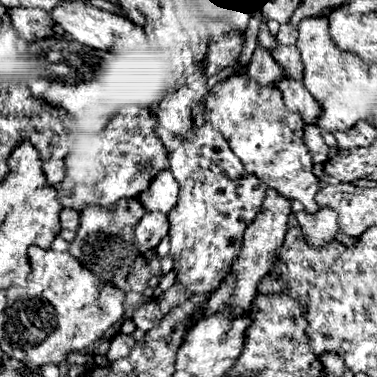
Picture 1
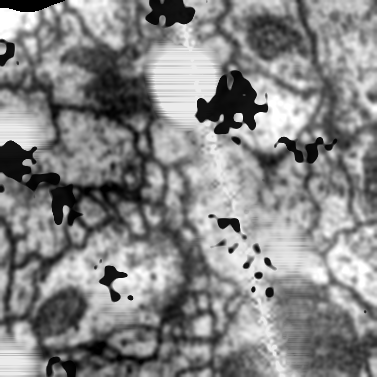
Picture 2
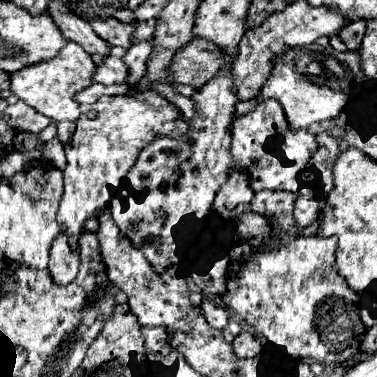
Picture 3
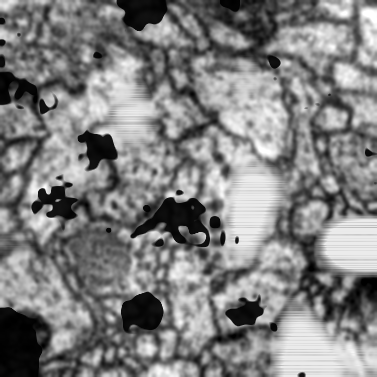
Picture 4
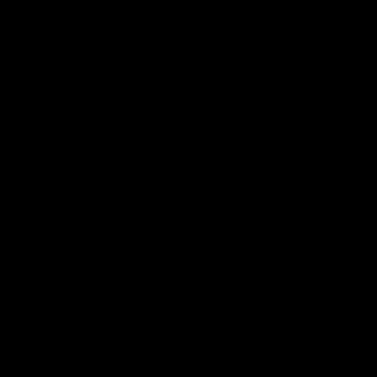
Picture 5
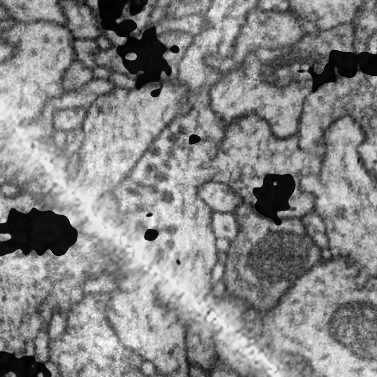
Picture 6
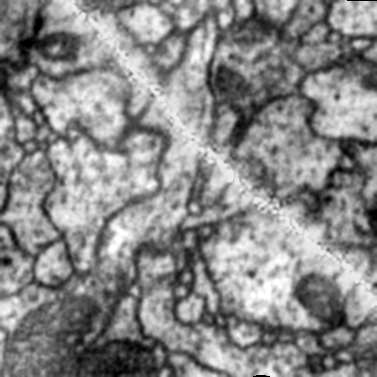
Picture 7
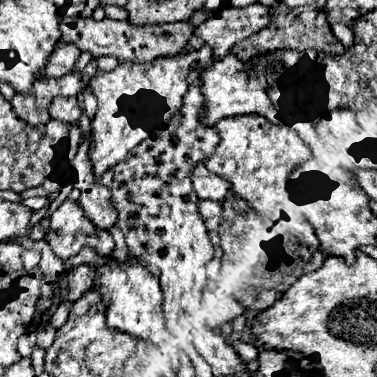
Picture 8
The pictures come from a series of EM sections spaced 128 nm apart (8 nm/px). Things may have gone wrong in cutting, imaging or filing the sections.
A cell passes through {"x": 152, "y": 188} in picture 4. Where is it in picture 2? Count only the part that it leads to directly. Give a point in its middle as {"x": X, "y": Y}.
{"x": 93, "y": 152}

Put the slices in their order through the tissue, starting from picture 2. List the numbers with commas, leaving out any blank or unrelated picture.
2, 7, 3, 1, 6, 8, 4

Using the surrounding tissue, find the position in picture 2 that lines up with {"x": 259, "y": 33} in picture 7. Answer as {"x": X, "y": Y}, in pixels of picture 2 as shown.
{"x": 124, "y": 35}

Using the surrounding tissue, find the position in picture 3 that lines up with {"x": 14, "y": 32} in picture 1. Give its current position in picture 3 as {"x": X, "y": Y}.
{"x": 349, "y": 48}

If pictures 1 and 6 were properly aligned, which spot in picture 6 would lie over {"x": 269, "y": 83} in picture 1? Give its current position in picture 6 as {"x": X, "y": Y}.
{"x": 112, "y": 95}

